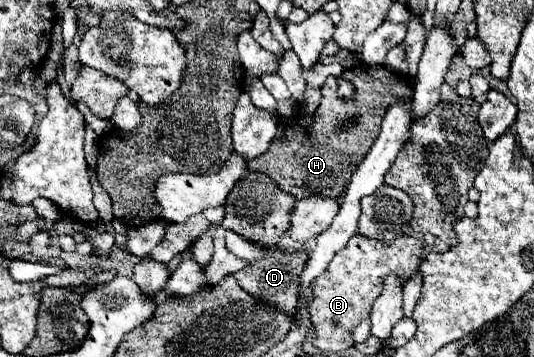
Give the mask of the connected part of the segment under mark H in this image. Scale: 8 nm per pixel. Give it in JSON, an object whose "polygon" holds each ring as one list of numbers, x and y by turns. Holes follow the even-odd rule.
{"polygon":[[360,63,346,69,342,77,352,81,352,85,356,87,356,99,340,101,336,97,338,81,336,77,328,77,322,87,322,99,316,113,296,115,290,119,280,117,280,125,278,125,276,137,270,143,270,149,260,157,250,159,248,171,268,175,270,179,276,181,276,185,284,193,296,199,302,199,302,197,336,197,338,199,348,187,348,181,356,165,360,165,360,161,366,157,368,149,376,141,380,133,380,123,386,115,388,105,396,99,402,99,404,95,410,95,408,77,392,73,384,65,370,67],[352,115,360,117,358,125,338,131,336,129,338,123]]}

